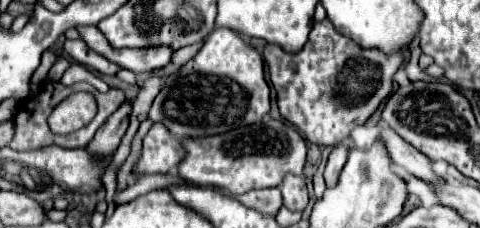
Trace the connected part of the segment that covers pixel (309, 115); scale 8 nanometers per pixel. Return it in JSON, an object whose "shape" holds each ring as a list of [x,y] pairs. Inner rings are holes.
{"shape":[[[326,18],[326,20],[314,24],[310,38],[300,52],[288,54],[276,44],[266,44],[264,60],[268,64],[270,80],[276,88],[282,118],[292,122],[302,132],[302,136],[308,138],[312,144],[336,146],[344,138],[350,136],[354,126],[366,122],[366,118],[370,116],[364,100],[362,100],[362,104],[354,104],[354,108],[346,108],[346,104],[342,104],[342,100],[338,100],[336,90],[334,90],[334,86],[338,84],[338,72],[342,72],[342,68],[346,68],[346,64],[350,64],[350,60],[366,60],[366,64],[370,64],[370,68],[374,68],[374,72],[378,72],[378,76],[374,76],[374,92],[370,92],[372,114],[374,114],[374,110],[380,106],[380,102],[384,98],[388,98],[392,92],[392,76],[396,74],[396,70],[402,64],[402,52],[386,56],[378,50],[362,50],[354,40],[338,34],[334,30],[332,22]]]}

